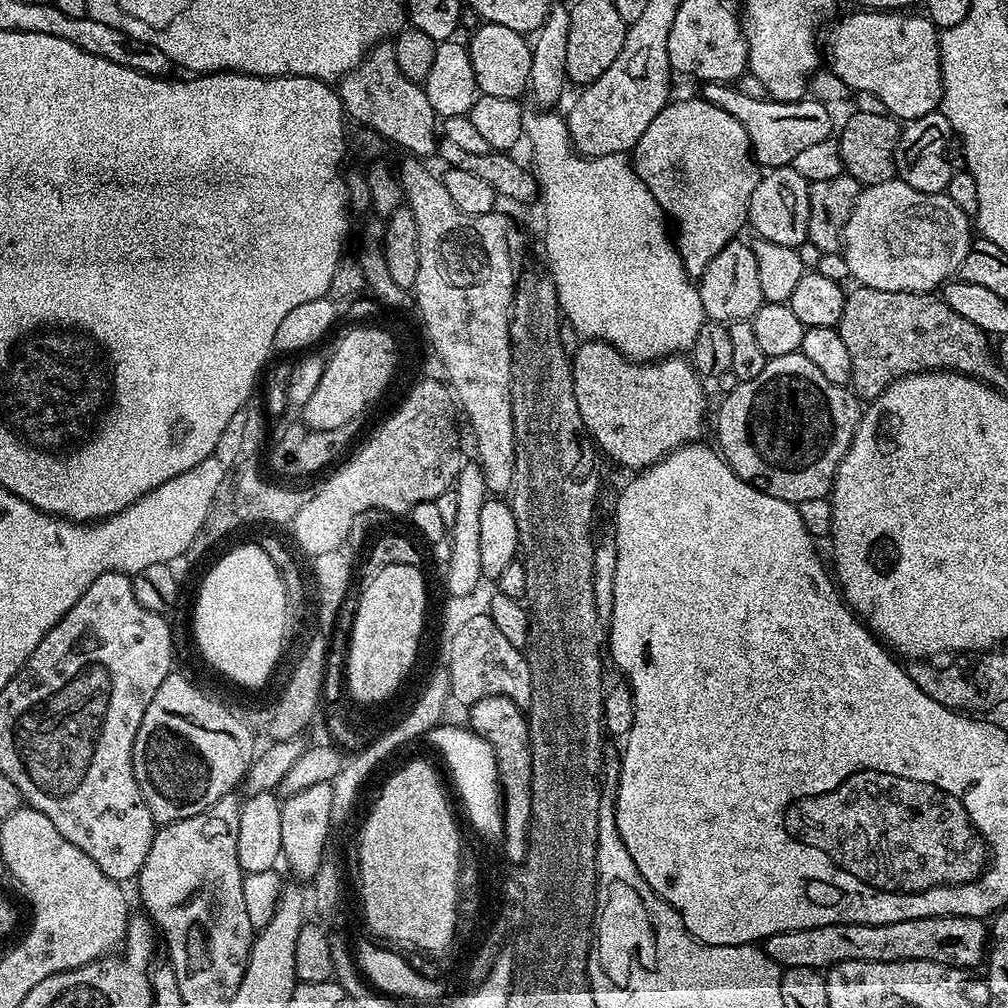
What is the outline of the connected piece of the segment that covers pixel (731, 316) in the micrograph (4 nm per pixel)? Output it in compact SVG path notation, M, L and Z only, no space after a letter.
M737 238L726 246L722 246L722 250L718 250L718 254L714 257L714 262L710 262L710 266L706 266L706 270L698 278L702 310L709 321L751 320L753 314L766 302L762 294L762 285L758 278L758 262L754 262L751 247L747 243L743 244L742 241L743 239Z

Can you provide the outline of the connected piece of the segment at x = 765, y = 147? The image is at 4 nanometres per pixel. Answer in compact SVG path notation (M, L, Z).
M708 82L703 85L702 98L738 118L748 135L748 144L752 147L752 155L759 167L764 170L783 168L791 165L802 150L814 146L814 142L829 139L834 132L829 105L816 99L773 100L771 98L752 98L742 94L728 82Z

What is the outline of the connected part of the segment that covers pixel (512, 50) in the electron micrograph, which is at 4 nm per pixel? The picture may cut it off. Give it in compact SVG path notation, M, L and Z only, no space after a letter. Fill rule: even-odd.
M487 22L471 33L466 40L470 54L470 66L474 66L474 78L479 95L494 98L510 98L520 100L527 93L530 82L530 58L532 46L529 37L518 30L510 30L510 26L498 26Z

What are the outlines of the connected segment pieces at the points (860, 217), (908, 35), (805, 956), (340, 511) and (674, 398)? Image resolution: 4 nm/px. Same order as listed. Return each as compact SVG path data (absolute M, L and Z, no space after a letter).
M893 178L869 184L861 191L844 227L842 254L846 258L849 277L853 281L856 279L857 285L891 292L932 292L959 273L962 258L966 258L973 239L970 217L962 214L948 195L942 192L922 194L922 190L914 190L914 186L906 186L906 182Z
M852 10L849 16L842 17L840 21L837 19L835 23L831 25L833 28L828 32L828 48L826 44L826 64L830 71L832 71L834 75L837 75L853 93L863 94L869 91L873 93L875 97L882 98L882 101L884 101L888 107L889 113L901 122L917 120L926 114L937 111L937 109L941 107L944 99L944 83L942 82L942 74L940 73L940 37L938 35L938 29L936 25L928 19L927 15L908 15L912 14L905 14L900 10Z
M931 916L914 918L889 924L831 924L806 930L786 930L782 934L767 936L762 942L764 953L781 969L815 968L827 970L838 962L865 960L866 962L898 962L899 960L925 960L935 964L946 964L950 968L969 970L985 963L990 947L990 928L979 916Z
M425 378L418 379L416 385L409 390L404 396L404 401L396 408L396 413L393 416L388 416L376 429L372 432L372 437L329 478L321 487L315 489L314 498L311 499L306 506L302 506L302 510L299 510L298 514L290 523L290 530L296 535L296 544L304 552L309 552L312 558L326 554L328 551L334 551L336 549L343 549L346 542L351 537L351 527L353 525L354 518L364 510L370 510L371 508L381 508L382 510L391 514L397 514L397 512L407 513L418 502L426 502L427 500L436 500L443 492L449 491L455 485L456 476L460 473L462 467L462 459L460 460L460 436L456 433L456 412L458 416L458 408L454 403L453 393L450 391L449 385L443 380L427 380Z
M585 339L580 349L571 353L572 362L572 385L574 386L574 398L578 402L578 414L584 423L584 429L592 437L592 443L596 445L601 453L604 452L616 464L621 464L624 468L631 470L643 470L662 459L669 456L671 452L680 447L681 444L691 444L699 441L704 432L704 384L699 372L692 367L691 363L683 355L665 356L663 360L654 360L651 362L641 362L639 360L629 360L627 356L615 348L612 344L607 344L605 340Z

